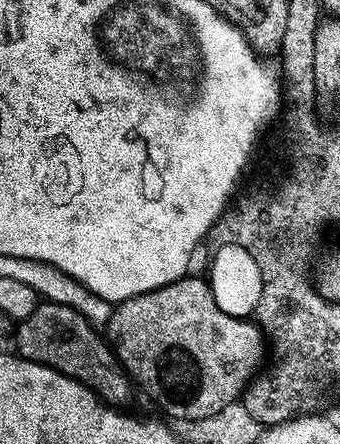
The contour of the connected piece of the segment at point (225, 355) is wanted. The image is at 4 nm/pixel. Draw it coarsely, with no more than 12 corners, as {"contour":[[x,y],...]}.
{"contour":[[205,277],[117,303],[108,342],[170,420],[239,401],[268,338]]}

